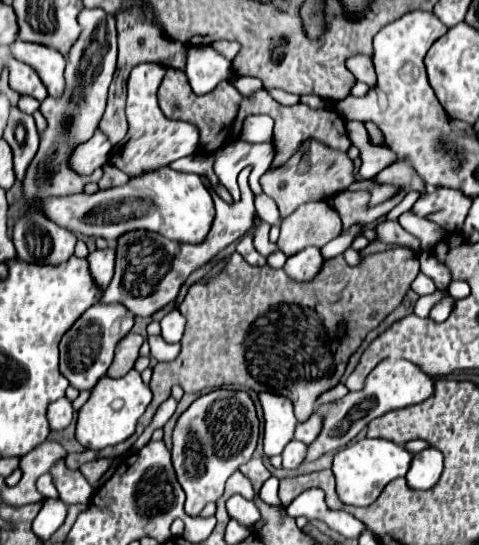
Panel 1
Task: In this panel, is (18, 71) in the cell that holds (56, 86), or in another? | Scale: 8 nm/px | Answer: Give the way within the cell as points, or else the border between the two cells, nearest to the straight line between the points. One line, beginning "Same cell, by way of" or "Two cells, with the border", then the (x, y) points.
Two cells, with the border (9, 55), (12, 55), (19, 61), (23, 61), (23, 63), (30, 65), (37, 71), (43, 85), (47, 88), (48, 96)

